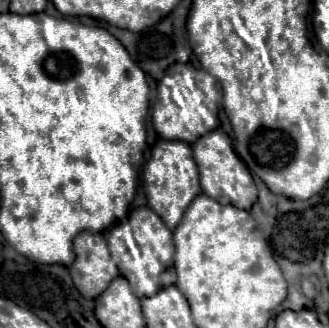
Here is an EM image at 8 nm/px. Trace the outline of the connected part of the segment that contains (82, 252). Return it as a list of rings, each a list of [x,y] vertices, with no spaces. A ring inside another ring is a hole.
[[[83,231],[75,237],[75,261],[69,267],[73,285],[85,299],[95,299],[119,275],[101,233]]]

